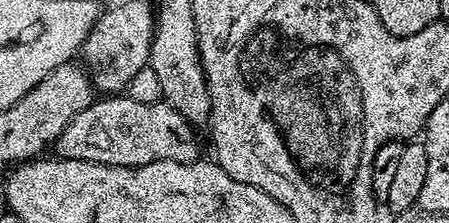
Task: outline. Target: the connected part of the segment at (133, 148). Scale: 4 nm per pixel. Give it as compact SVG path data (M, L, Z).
M116 93L111 97L97 98L66 129L62 129L59 139L54 144L54 151L61 159L89 159L111 167L141 167L150 165L159 159L178 161L179 163L194 163L201 158L200 143L196 140L197 128L188 122L182 113L178 113L169 103L158 102L142 105L142 101L134 101L127 94Z

